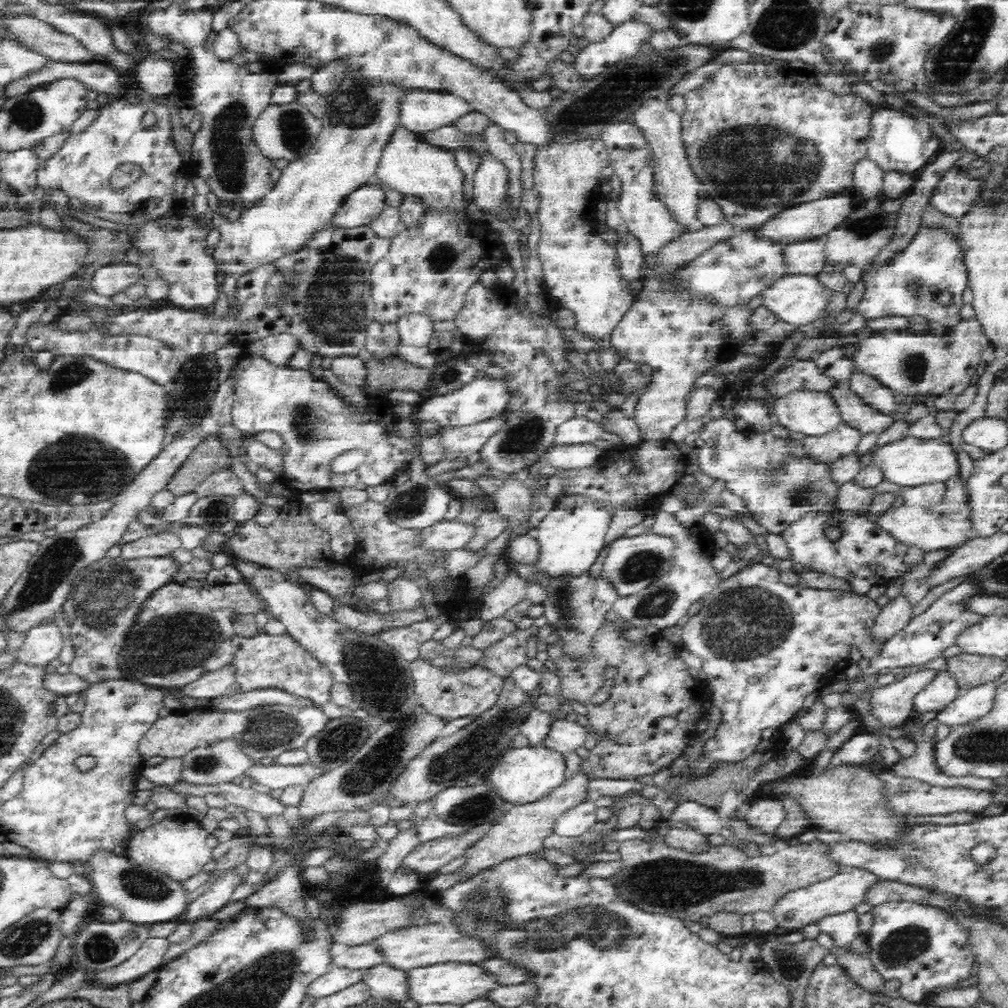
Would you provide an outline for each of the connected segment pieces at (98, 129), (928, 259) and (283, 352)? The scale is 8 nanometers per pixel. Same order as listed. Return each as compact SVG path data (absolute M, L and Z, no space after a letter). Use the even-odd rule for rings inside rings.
M140 94L139 102L130 102L124 95L108 97L108 102L98 108L94 120L79 134L68 132L58 150L40 160L37 181L42 188L54 188L68 197L80 197L90 202L96 211L111 213L130 213L142 208L148 200L162 202L175 200L175 178L185 172L187 166L172 139L172 124L168 106L151 101L151 96ZM152 111L158 118L158 124L147 129L141 125L143 115ZM122 163L141 164L146 170L138 182L126 188L114 188L111 176Z
M920 226L910 246L892 264L874 271L863 286L863 297L857 304L859 311L867 318L878 318L892 314L905 317L920 315L935 325L956 324L961 308L961 295L968 284L967 268L960 249L954 245L948 233ZM918 288L921 288L918 291ZM936 292L948 292L950 300L940 302Z
M292 332L270 334L245 345L247 352L263 356L276 364L286 364L291 355L301 347L300 339Z

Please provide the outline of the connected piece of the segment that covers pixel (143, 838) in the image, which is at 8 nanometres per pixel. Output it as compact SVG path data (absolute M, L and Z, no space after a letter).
M187 814L179 818L168 819L168 816L160 818L158 822L144 826L140 830L132 829L129 838L125 841L126 859L140 867L150 867L162 872L176 881L188 880L194 874L202 872L204 865L212 859L213 849L206 844L206 838L210 832L191 815Z

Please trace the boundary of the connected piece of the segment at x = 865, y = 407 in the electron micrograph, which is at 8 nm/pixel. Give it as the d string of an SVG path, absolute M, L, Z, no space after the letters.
M832 380L826 388L828 395L835 401L843 422L854 426L861 433L882 432L893 423L893 418L885 416L866 403L849 385Z

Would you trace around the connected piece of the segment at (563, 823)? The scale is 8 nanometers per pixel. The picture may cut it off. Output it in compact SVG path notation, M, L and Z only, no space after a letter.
M582 801L566 808L556 819L555 832L564 836L582 836L598 822L594 802Z

